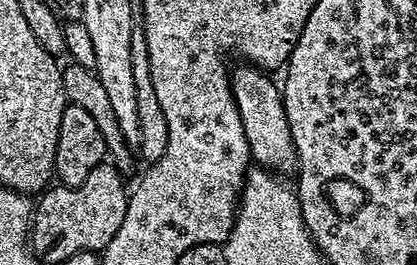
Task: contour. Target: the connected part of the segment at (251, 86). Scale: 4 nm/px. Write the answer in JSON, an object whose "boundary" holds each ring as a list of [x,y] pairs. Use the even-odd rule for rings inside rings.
{"boundary":[[[241,64],[229,71],[230,91],[240,112],[240,124],[244,124],[244,136],[248,140],[250,157],[261,169],[271,172],[293,171],[298,165],[298,153],[292,140],[288,116],[284,112],[282,91],[267,71],[249,64]]]}

